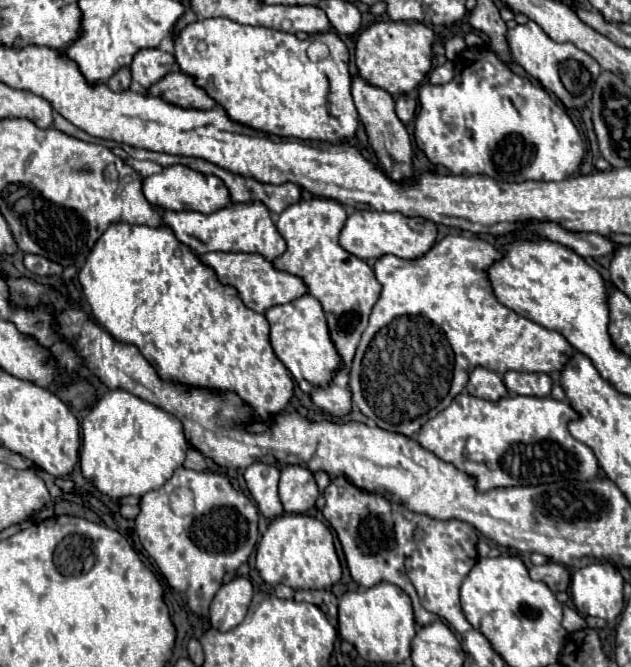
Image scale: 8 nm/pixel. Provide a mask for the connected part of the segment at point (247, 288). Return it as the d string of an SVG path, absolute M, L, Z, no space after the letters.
M213 251L213 253L205 253L199 257L199 261L207 267L211 267L217 275L217 279L223 285L231 285L239 299L253 311L257 313L265 313L269 307L273 305L283 305L289 303L301 295L307 293L303 281L291 273L285 271L277 271L269 261L265 261L261 255L257 253L223 253L223 251Z

